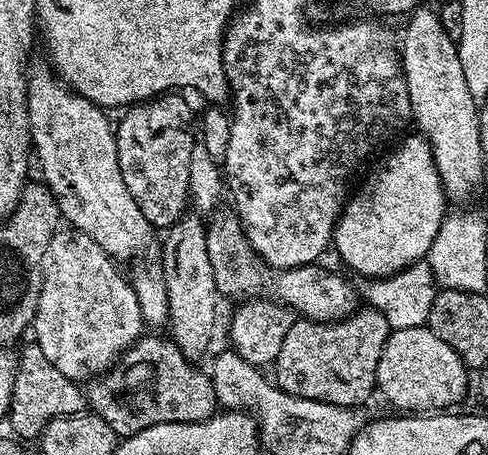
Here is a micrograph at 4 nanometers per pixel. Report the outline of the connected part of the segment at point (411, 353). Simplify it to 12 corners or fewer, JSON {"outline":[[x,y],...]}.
{"outline":[[429,326],[391,330],[377,390],[402,413],[454,409],[466,362]]}

